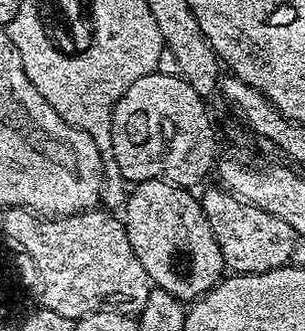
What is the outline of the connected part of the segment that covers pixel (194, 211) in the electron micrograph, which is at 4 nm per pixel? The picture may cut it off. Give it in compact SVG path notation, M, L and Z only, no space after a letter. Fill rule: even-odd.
M142 180L129 191L128 200L122 209L124 229L130 238L130 246L134 246L134 254L138 254L138 262L146 266L146 274L152 279L155 287L166 290L166 294L174 294L174 298L185 302L195 302L207 294L215 284L220 283L226 269L222 250L218 242L214 242L214 230L210 230L210 222L206 222L204 208L199 199L191 196L187 187L171 184L168 180Z

